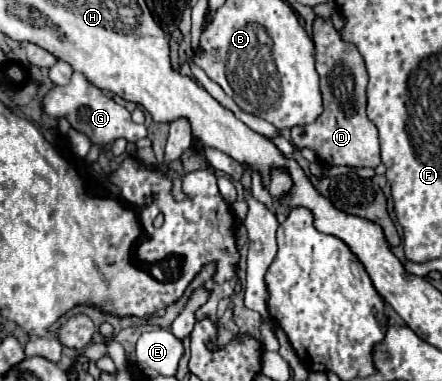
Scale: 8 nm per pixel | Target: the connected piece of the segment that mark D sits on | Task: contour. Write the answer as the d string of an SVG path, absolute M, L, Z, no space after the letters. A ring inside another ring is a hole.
M315 19L313 41L317 49L315 69L321 79L323 95L323 113L315 123L297 125L291 129L291 141L297 149L311 149L319 161L327 165L345 165L345 167L371 167L375 169L381 163L379 157L379 135L377 127L367 119L367 71L363 57L357 53L355 45L341 41L337 29L323 19Z

